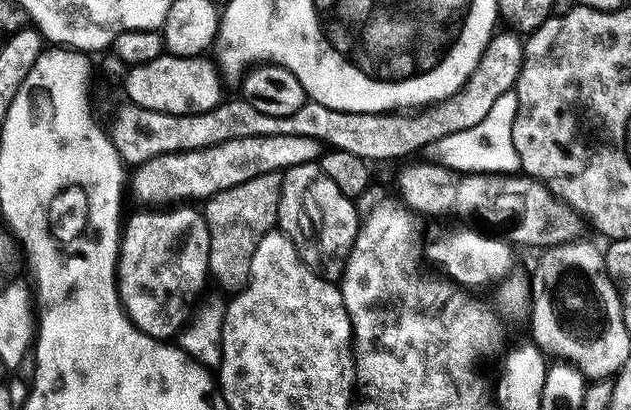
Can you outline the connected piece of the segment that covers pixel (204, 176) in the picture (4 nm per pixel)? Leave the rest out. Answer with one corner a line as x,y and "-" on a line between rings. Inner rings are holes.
258,136
228,140
199,150
185,150
179,154
161,154
141,162
132,170
132,194
142,204
176,204
181,200
205,200
224,188
236,188
244,180
256,176
285,172
291,166
317,163
323,146
315,138
304,136
-
182,198
182,199
180,199

